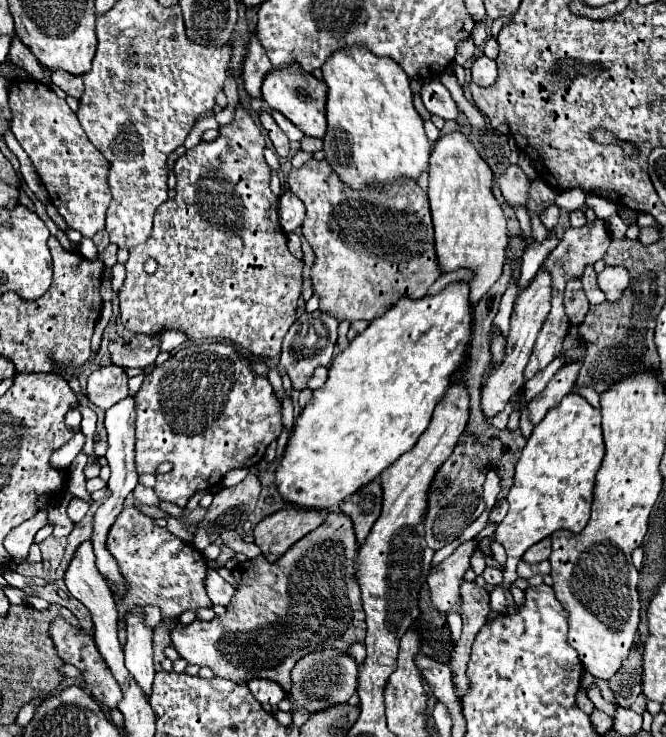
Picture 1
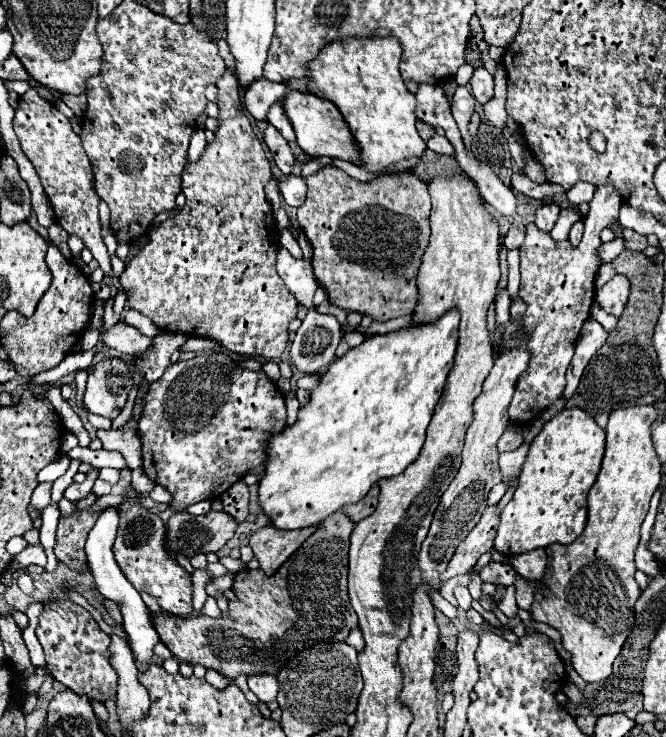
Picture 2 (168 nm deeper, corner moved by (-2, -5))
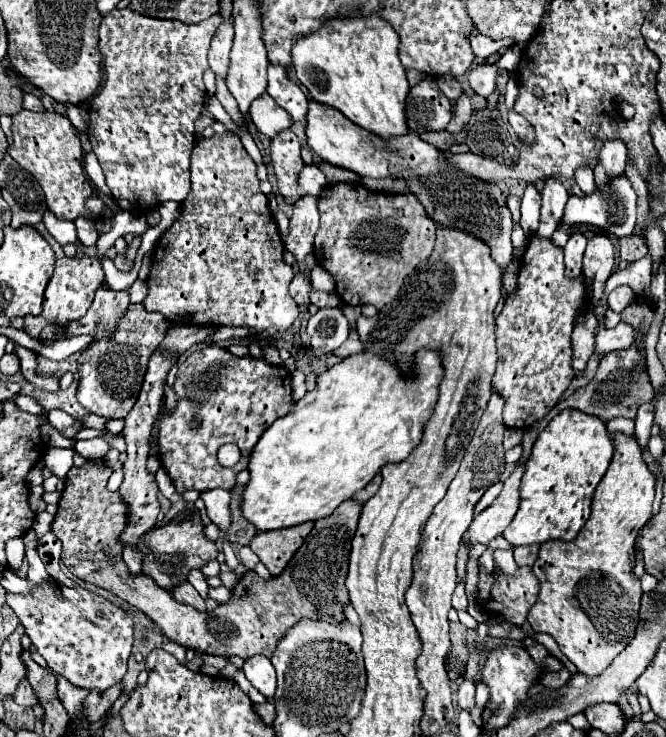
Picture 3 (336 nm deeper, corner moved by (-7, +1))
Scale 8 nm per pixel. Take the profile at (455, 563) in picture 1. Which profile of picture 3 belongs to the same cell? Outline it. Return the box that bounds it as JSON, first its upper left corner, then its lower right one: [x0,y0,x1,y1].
[464,462,524,544]

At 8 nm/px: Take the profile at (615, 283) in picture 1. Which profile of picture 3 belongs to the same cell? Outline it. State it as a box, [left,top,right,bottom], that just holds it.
[608,286,636,312]

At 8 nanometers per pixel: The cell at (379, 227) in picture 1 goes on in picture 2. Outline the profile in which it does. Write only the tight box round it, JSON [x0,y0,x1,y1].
[297,166,431,322]

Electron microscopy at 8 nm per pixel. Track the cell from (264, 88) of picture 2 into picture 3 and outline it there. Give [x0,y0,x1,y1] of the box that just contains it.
[250,94,292,140]

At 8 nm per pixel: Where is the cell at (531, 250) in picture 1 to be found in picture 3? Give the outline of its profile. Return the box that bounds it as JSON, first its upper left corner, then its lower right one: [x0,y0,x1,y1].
[552,174,636,248]

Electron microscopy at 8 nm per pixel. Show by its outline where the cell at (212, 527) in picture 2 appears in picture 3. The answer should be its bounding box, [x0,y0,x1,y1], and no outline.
[142,468,218,590]

